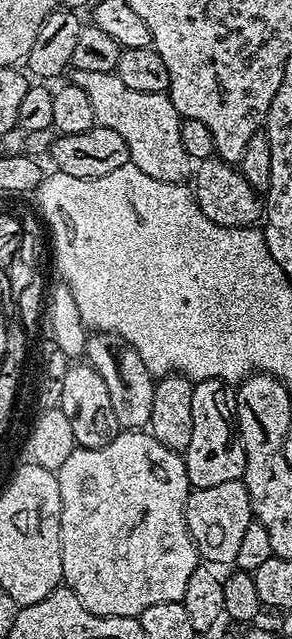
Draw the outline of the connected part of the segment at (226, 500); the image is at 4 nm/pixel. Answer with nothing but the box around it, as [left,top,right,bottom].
[185,479,253,564]

